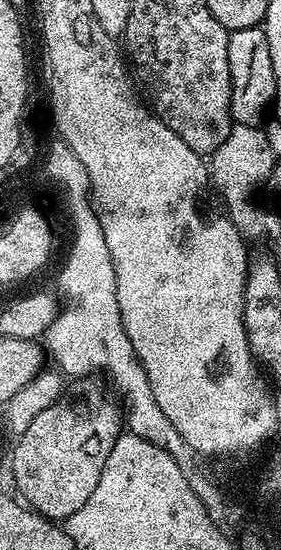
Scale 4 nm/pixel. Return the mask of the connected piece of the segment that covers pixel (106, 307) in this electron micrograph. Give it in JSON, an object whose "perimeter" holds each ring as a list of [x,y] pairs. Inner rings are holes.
{"perimeter":[[[57,144],[53,156],[49,158],[49,172],[57,178],[57,186],[69,188],[71,193],[69,205],[77,219],[77,226],[71,231],[73,245],[69,248],[69,257],[66,258],[65,265],[57,276],[63,307],[45,331],[44,347],[51,360],[62,368],[57,367],[66,377],[106,372],[113,379],[114,386],[125,395],[124,427],[132,435],[151,442],[153,446],[159,446],[161,450],[167,450],[167,454],[175,458],[179,470],[197,472],[197,464],[193,464],[193,448],[185,441],[183,434],[179,434],[179,430],[171,426],[171,418],[167,418],[167,414],[159,410],[159,402],[155,402],[155,394],[151,394],[147,374],[138,362],[131,342],[127,338],[127,330],[119,314],[119,298],[115,284],[115,266],[111,262],[111,250],[107,250],[103,230],[92,222],[96,209],[91,201],[90,176],[86,167],[83,166],[83,162],[77,162],[67,148]]]}

